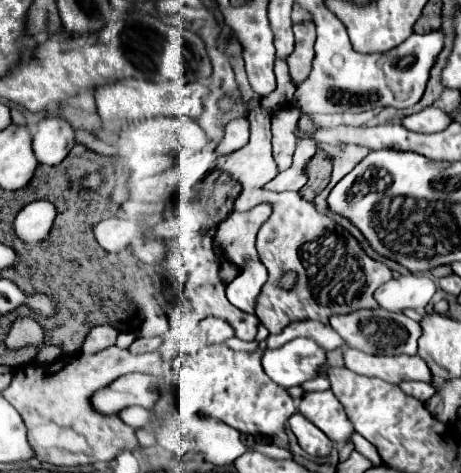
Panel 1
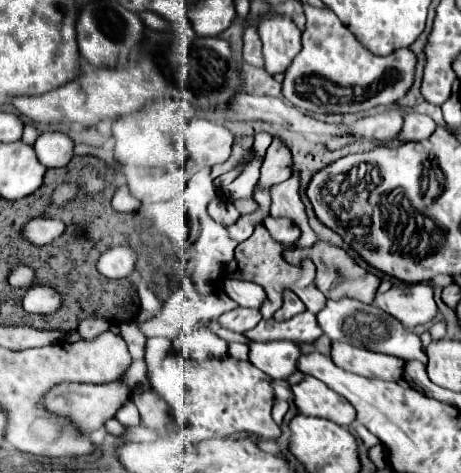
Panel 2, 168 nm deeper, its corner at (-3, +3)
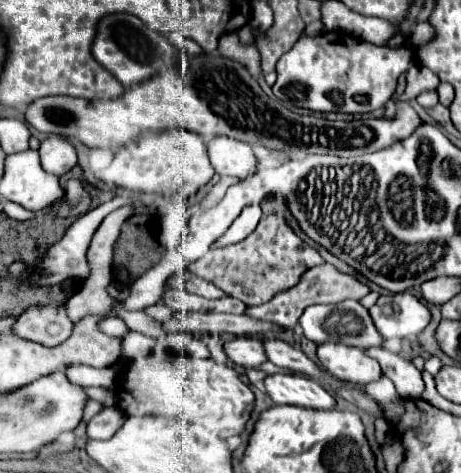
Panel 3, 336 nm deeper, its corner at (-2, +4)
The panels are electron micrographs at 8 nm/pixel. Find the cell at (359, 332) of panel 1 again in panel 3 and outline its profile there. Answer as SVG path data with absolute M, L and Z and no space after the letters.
M346 299L336 305L312 305L300 317L300 325L304 329L304 335L316 343L344 341L344 345L354 345L360 349L384 345L384 339L380 337L376 325L372 325L372 317L370 317L368 309L360 301L354 301L354 299Z

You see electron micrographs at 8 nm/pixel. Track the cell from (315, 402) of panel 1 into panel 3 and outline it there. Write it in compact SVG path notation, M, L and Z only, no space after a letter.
M270 375L266 377L266 393L276 405L296 405L318 411L336 409L336 399L318 381L304 375Z

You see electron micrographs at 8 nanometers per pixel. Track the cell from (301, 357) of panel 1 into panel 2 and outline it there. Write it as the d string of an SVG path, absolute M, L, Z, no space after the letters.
M249 342L249 362L277 380L283 380L297 370L295 364L299 354L301 352L295 342Z

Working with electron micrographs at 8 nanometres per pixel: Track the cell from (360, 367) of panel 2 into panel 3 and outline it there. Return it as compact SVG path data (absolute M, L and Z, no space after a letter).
M328 341L328 343L320 343L316 353L320 365L338 379L366 385L382 377L380 365L358 347Z

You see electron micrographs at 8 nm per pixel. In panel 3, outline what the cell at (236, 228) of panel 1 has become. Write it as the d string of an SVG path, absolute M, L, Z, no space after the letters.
M272 213L266 219L262 217L258 227L246 239L222 247L222 253L212 249L206 267L206 279L224 289L228 295L244 301L244 305L262 305L278 291L296 285L306 269L320 263L324 263L320 253L296 235L282 215Z

